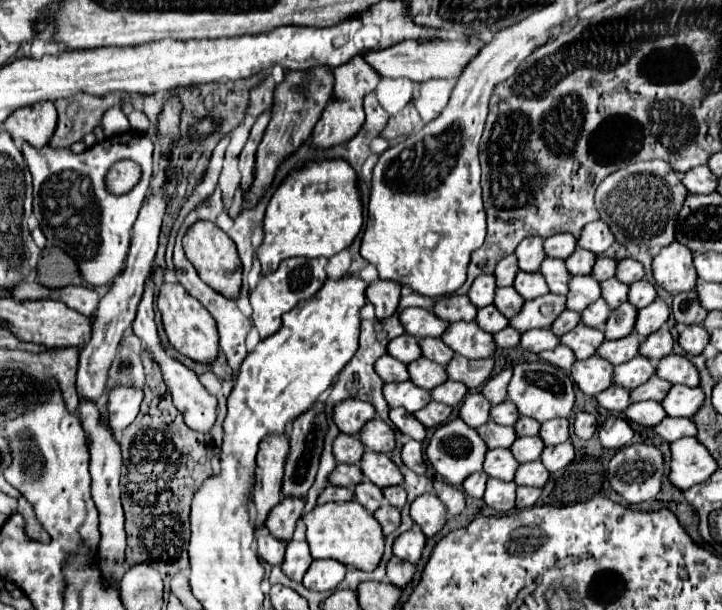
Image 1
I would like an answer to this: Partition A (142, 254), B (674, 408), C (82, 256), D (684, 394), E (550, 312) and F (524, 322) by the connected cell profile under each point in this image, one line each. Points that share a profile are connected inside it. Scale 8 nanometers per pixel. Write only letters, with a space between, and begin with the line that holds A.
A
B D
C
E F

